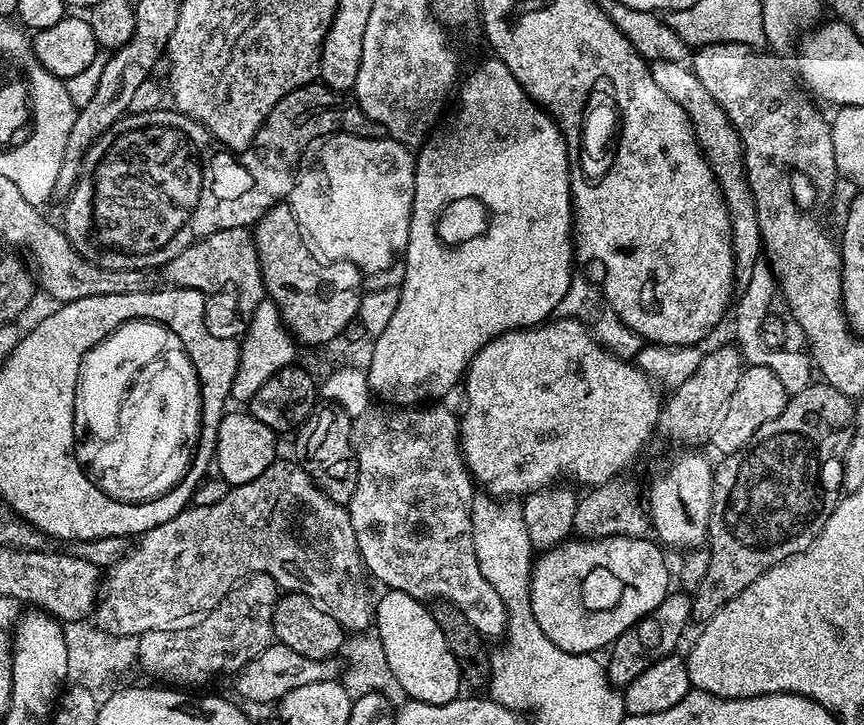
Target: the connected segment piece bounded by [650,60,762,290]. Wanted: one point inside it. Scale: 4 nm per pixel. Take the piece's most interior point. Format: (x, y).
(720, 140)

